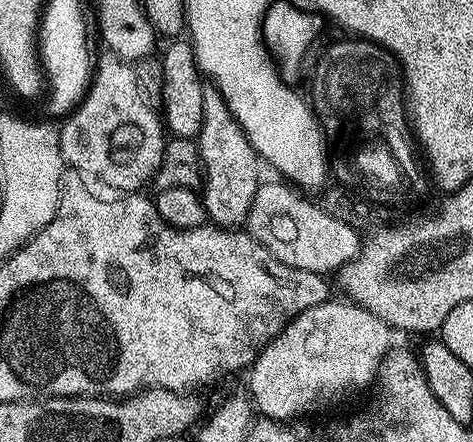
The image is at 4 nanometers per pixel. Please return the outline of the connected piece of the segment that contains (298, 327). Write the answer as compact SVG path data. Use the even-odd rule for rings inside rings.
M329 300L302 312L252 363L246 374L247 393L263 417L283 423L300 420L377 381L384 358L393 349L394 331L366 308L343 301Z

